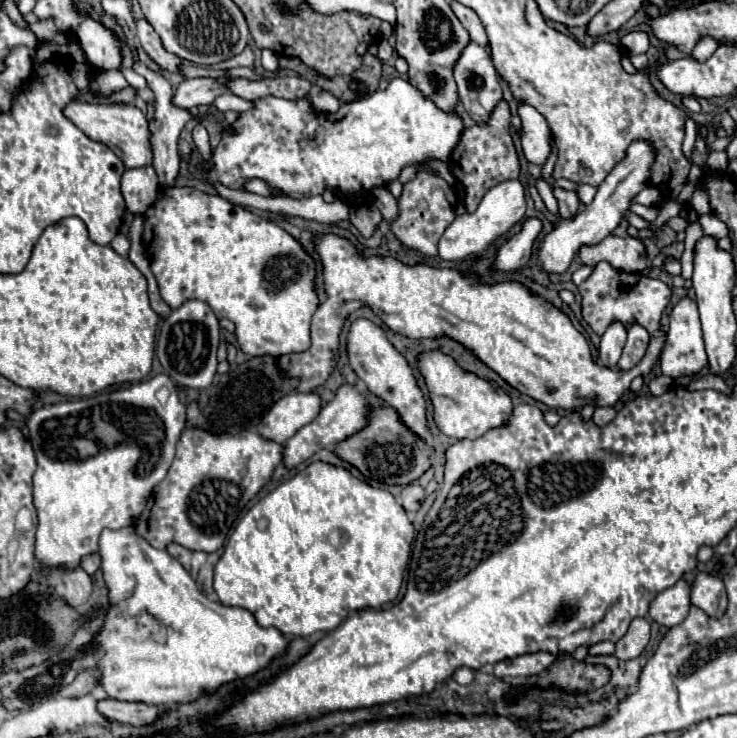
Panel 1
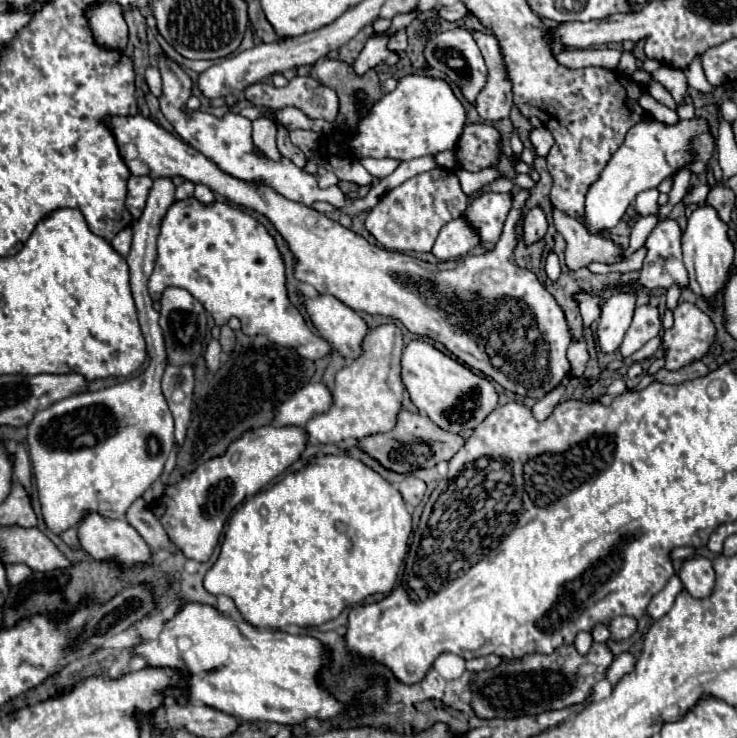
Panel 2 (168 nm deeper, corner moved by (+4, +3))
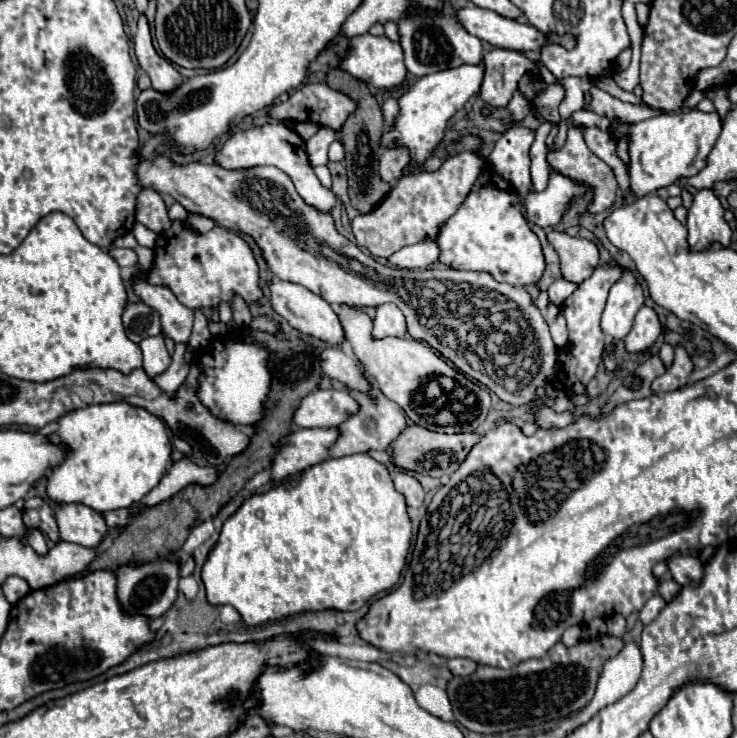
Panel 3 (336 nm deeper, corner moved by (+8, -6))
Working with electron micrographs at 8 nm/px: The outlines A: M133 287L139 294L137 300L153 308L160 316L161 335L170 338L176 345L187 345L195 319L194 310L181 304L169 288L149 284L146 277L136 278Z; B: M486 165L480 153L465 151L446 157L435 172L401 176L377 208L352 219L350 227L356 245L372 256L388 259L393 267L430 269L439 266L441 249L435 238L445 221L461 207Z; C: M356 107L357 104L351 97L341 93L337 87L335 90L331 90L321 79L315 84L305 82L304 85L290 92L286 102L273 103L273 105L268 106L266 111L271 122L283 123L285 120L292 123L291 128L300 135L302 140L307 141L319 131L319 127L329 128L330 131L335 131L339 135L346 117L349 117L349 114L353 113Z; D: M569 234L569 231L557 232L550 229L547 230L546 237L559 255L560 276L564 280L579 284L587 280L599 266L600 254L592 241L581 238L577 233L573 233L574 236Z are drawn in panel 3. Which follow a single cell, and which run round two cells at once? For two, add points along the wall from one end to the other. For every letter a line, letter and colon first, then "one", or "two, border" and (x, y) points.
A: one
B: two, border (434, 240), (426, 239), (405, 245), (395, 251), (388, 259)
C: two, border (292, 124), (294, 122), (312, 122), (318, 127)
D: one

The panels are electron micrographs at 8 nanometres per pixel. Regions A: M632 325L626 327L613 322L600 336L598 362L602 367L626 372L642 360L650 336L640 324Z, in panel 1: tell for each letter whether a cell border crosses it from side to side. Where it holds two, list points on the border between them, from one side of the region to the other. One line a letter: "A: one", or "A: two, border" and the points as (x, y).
A: two, border (626, 327), (626, 337), (616, 368)

